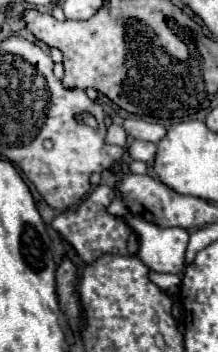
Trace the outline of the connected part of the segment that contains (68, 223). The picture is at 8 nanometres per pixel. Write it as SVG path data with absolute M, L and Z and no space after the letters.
M98 185L76 209L64 211L60 213L54 221L52 221L52 229L56 233L60 233L60 237L70 243L76 251L76 255L84 261L84 263L92 263L96 261L96 257L104 255L104 253L114 253L114 255L136 255L138 251L138 239L136 233L124 223L124 219L120 217L112 217L106 207L112 201L114 191L110 187Z

